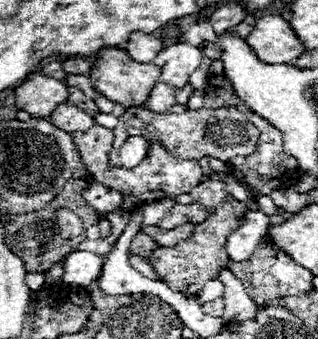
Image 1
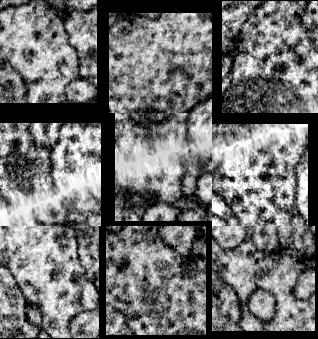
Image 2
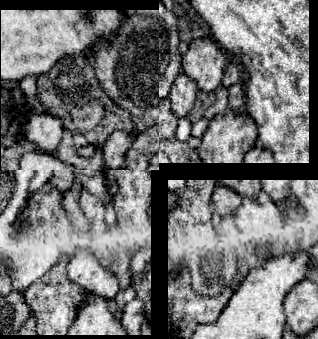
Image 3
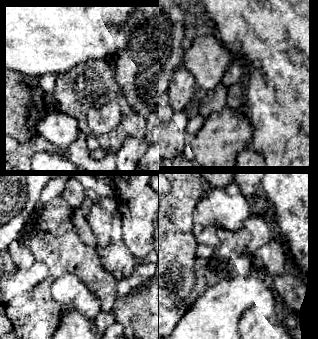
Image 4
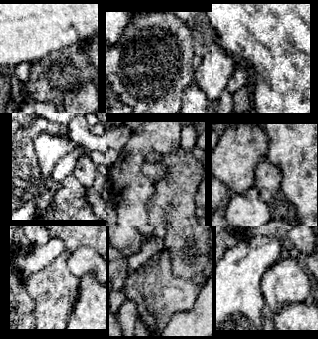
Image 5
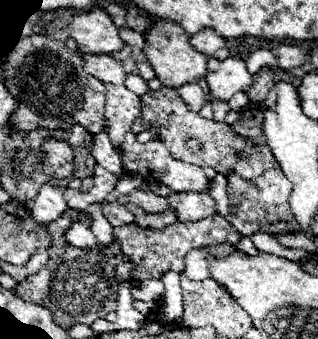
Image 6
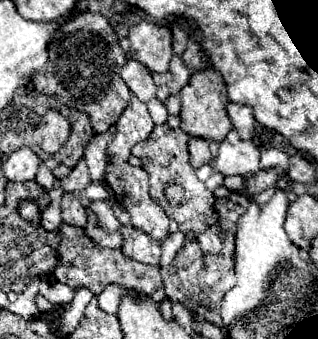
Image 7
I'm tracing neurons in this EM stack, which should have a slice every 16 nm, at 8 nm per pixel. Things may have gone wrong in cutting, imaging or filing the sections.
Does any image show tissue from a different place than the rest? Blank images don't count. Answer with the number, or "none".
2

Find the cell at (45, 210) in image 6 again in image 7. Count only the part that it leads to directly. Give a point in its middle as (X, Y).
(23, 165)

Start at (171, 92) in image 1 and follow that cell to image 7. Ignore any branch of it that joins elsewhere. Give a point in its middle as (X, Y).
(200, 151)

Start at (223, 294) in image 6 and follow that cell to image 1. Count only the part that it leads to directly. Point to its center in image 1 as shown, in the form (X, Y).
(269, 273)

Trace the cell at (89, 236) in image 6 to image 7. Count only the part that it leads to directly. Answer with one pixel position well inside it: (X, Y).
(31, 209)

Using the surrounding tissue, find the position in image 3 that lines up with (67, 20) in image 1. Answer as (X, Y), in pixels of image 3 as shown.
(281, 86)

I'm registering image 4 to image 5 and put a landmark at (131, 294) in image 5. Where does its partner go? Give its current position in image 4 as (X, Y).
(119, 318)

